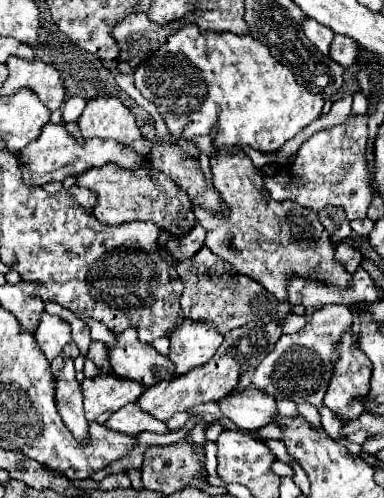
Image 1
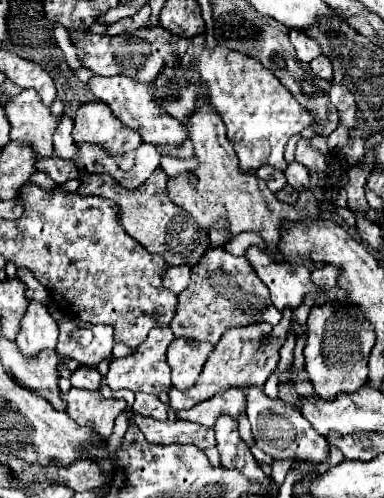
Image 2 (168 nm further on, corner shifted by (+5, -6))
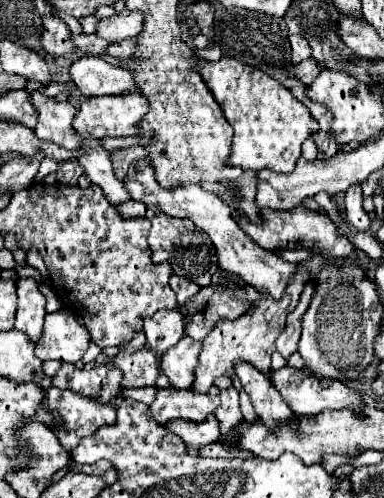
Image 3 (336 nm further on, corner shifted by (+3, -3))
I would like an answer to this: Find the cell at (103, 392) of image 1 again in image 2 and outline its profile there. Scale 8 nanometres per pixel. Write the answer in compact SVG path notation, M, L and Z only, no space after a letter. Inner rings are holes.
M70 388L68 392L64 392L62 398L68 404L66 412L72 420L76 420L80 426L92 422L94 430L104 438L110 436L116 416L126 406L124 400L114 400L114 398L100 400L98 392L86 394L86 390L78 390L78 388Z

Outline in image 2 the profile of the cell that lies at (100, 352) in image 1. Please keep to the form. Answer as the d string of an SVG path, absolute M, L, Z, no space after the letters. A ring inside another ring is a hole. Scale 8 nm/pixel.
M80 366L72 378L70 378L74 388L97 391L100 387L100 373L96 367Z

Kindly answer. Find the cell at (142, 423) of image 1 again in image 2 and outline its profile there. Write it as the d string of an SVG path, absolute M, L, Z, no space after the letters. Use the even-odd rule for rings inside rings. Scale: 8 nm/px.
M134 414L134 426L146 436L152 444L196 444L200 450L216 446L214 430L204 428L202 424L184 422L184 420L166 420L158 422L154 418L146 418Z

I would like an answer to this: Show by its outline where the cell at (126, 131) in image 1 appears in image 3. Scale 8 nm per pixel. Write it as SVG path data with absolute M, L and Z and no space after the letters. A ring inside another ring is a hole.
M140 89L136 93L122 93L120 97L88 97L74 119L74 129L80 135L88 133L90 137L96 139L136 135L138 125L146 113L148 113L148 99L140 93Z

